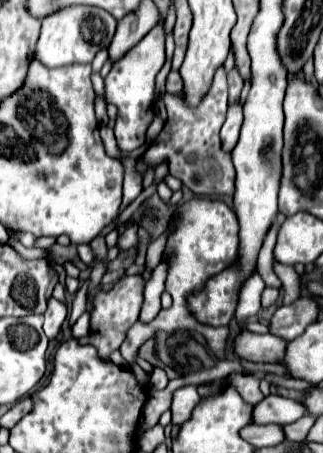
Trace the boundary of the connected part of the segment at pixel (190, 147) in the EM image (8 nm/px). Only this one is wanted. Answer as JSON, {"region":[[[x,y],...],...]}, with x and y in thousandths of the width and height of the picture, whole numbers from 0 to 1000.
{"region":[[[690,146],[666,155],[653,194],[622,216],[616,234],[585,234],[567,203],[505,212],[517,238],[517,269],[498,296],[467,313],[449,344],[430,353],[430,380],[443,384],[455,366],[486,366],[505,353],[523,358],[523,384],[554,393],[585,419],[616,433],[721,433],[728,424],[728,371],[715,340],[690,331],[678,309],[678,287],[697,269],[703,247],[703,159]]]}

